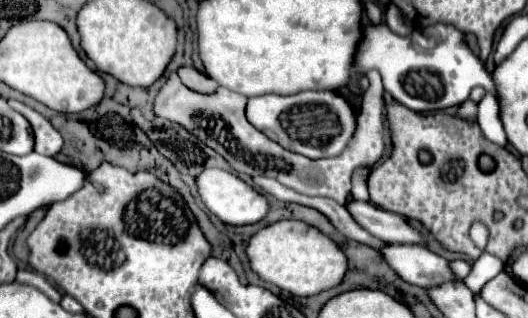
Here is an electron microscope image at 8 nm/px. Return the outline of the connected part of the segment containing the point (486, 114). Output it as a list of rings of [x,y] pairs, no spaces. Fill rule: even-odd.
[[[484,95],[480,105],[480,129],[492,143],[506,145],[506,133],[500,121],[500,105],[492,95]]]

